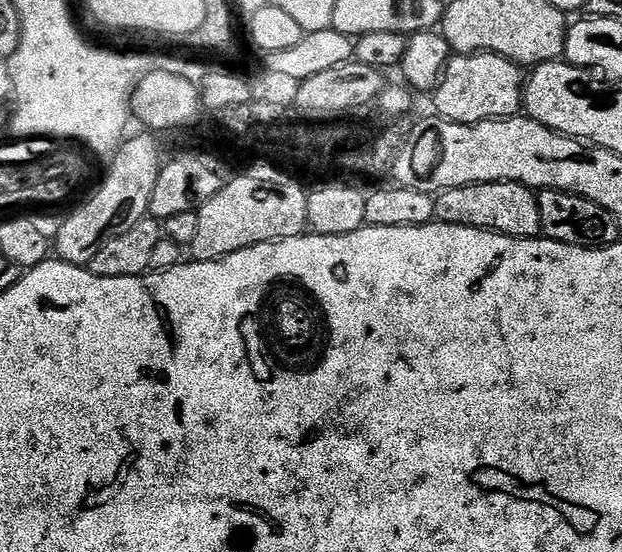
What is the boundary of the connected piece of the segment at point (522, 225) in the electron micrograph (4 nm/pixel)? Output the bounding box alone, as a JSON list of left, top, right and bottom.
[436,180,542,240]

